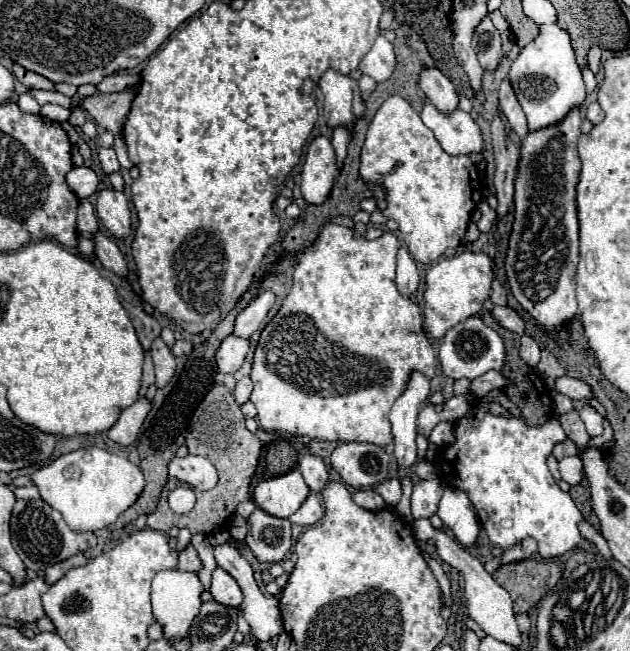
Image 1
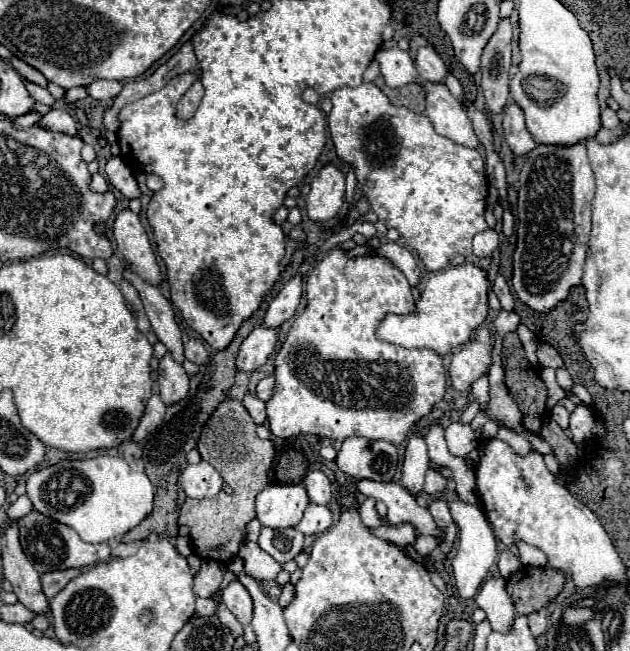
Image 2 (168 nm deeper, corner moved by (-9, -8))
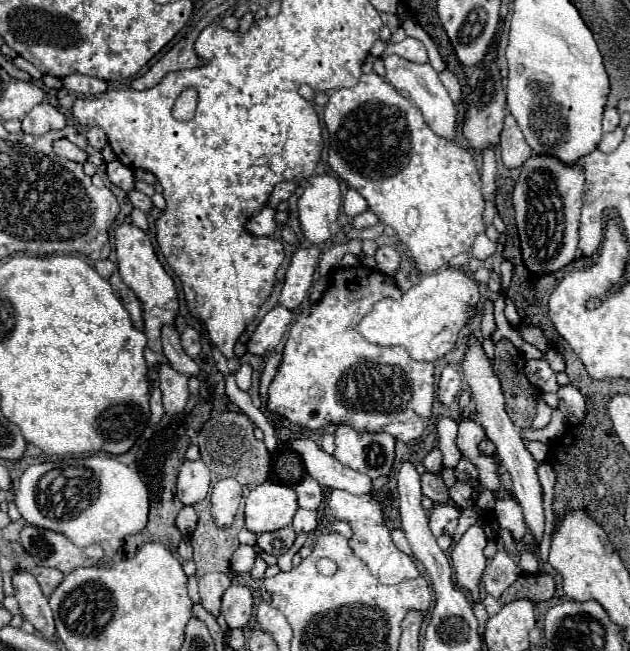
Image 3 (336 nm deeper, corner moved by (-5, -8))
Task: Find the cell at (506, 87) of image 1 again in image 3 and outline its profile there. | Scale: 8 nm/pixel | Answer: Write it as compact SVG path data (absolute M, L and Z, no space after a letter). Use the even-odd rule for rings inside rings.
M507 113L505 123L503 123L499 151L501 151L503 165L507 169L521 167L523 161L527 161L527 157L531 157L531 147L527 145L525 137L523 137L521 129L517 127L517 123L515 123L515 119L513 119L511 113Z

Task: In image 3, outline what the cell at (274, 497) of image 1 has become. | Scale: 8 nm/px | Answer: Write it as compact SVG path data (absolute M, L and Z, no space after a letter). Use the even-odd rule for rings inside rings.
M257 485L245 503L245 527L253 533L277 531L291 525L297 505L297 493L287 485Z

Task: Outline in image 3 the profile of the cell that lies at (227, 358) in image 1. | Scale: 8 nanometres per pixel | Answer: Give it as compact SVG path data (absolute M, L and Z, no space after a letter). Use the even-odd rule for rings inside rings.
M283 307L271 309L261 319L251 339L247 341L247 353L257 357L267 357L269 353L273 353L275 347L281 343L291 321L293 321L293 313L289 309L283 309Z

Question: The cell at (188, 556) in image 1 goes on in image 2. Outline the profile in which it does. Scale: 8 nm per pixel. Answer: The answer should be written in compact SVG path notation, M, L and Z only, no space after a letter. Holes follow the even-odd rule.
M203 561L201 563L201 571L195 575L195 585L193 591L199 597L213 597L219 591L221 579L223 579L223 563L219 561Z

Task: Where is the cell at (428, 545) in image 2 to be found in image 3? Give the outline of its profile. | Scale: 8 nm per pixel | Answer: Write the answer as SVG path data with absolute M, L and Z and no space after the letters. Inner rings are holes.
M437 503L433 505L431 513L429 513L429 529L435 537L449 533L453 535L457 529L457 517L459 517L459 509L455 505L449 503Z

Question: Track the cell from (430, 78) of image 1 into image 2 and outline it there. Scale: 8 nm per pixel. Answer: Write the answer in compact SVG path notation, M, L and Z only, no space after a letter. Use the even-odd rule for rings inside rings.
M421 47L417 51L415 67L423 79L433 81L433 83L443 83L443 77L447 75L447 67L433 47Z

